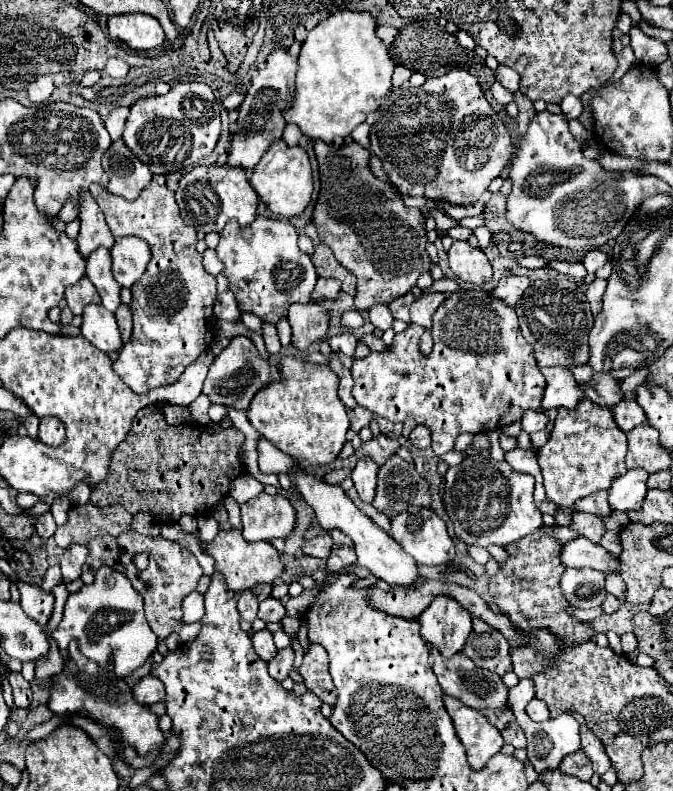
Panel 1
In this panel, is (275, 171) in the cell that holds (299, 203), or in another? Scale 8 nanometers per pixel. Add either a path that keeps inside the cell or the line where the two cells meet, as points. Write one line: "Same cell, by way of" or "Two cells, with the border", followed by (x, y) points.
Same cell, by way of (289, 184)

